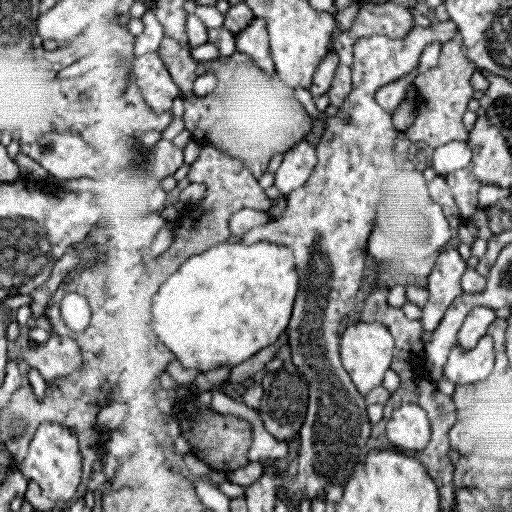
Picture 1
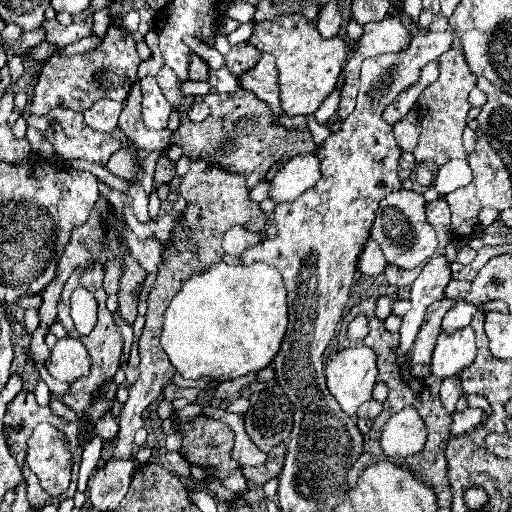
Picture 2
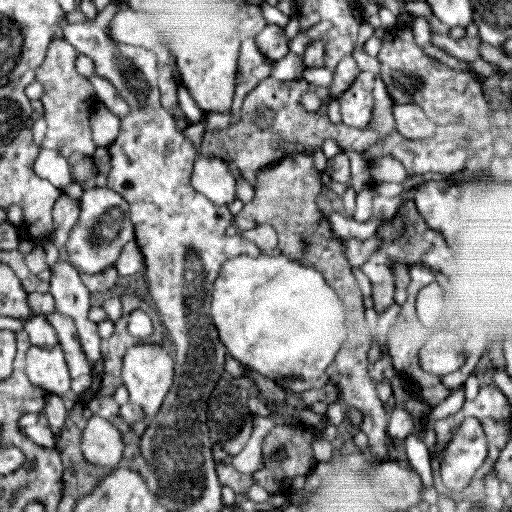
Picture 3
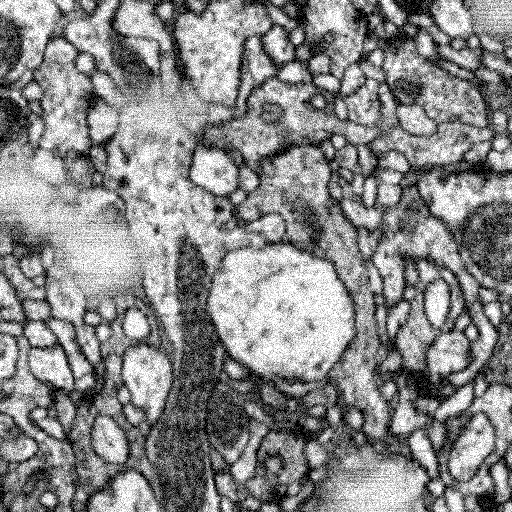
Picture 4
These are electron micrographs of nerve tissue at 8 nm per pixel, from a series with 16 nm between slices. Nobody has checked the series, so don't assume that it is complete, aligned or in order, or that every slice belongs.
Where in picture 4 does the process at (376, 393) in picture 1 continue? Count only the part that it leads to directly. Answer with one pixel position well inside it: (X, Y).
(132, 414)

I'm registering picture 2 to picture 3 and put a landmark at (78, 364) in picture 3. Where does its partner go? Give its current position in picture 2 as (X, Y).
(422, 350)

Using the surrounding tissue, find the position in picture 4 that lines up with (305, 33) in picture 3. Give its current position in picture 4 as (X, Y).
(312, 41)

